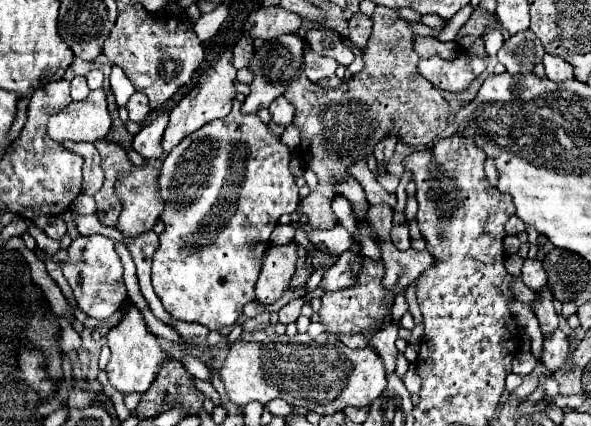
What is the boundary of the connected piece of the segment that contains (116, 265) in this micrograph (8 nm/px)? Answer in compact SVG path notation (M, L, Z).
M101 234L91 236L77 236L71 246L67 248L67 258L63 262L63 276L67 278L73 296L81 310L97 320L105 320L113 312L117 312L127 296L127 290L123 286L123 266L119 262L119 256L113 248L113 242Z

